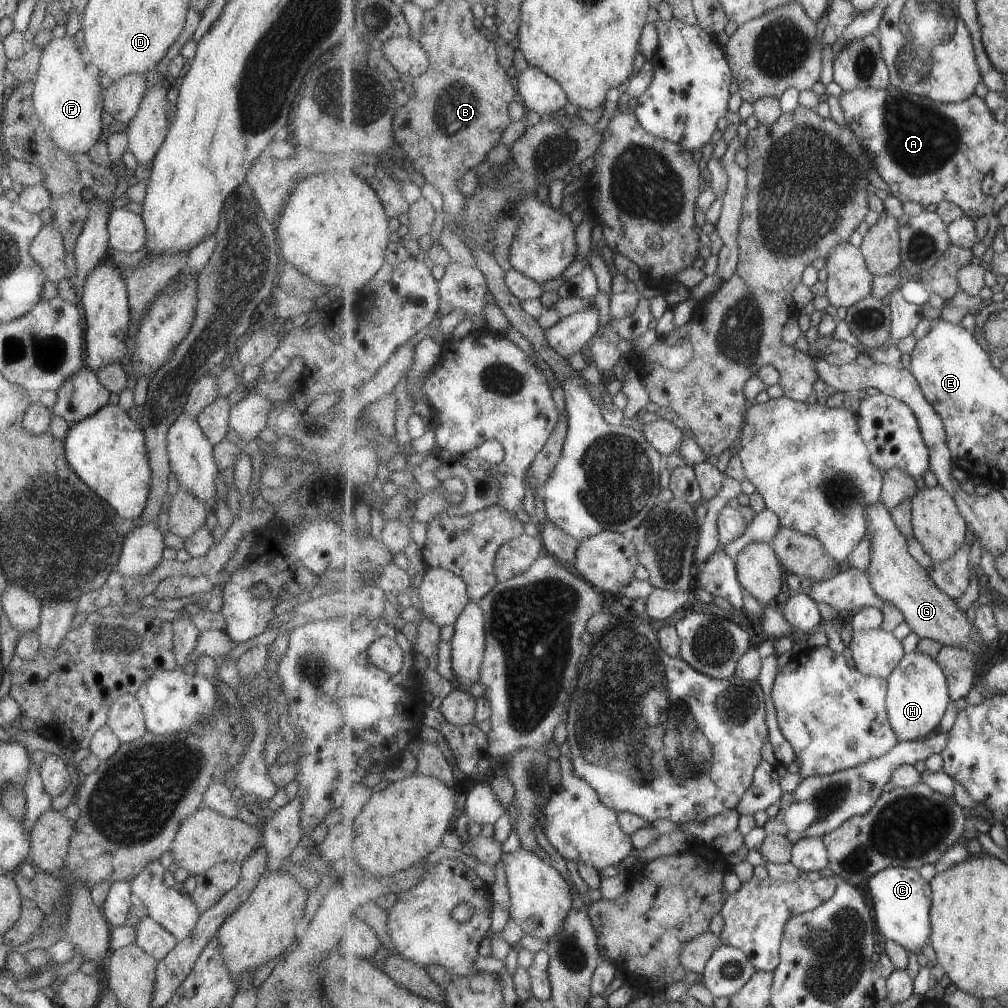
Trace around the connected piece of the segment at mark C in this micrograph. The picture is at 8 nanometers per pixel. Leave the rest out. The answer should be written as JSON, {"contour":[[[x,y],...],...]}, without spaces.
{"contour":[[[887,867],[869,878],[869,886],[877,927],[886,940],[892,940],[909,952],[919,952],[931,945],[932,902],[934,890],[918,870],[903,867]]]}

